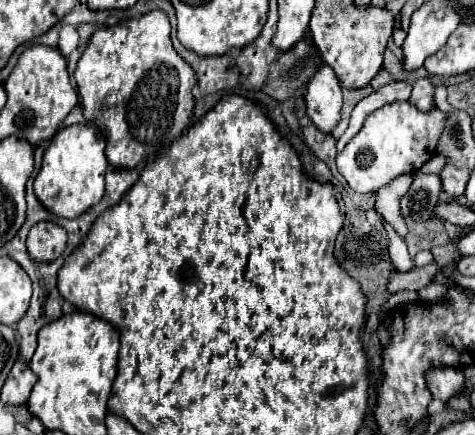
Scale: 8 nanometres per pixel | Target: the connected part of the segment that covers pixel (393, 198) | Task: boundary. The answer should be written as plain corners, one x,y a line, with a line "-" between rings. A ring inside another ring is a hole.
404,174
400,178
394,178
388,186
382,186
376,192
376,210
386,218
386,222
398,232
398,236
406,236
406,222
400,216
400,198
402,194
408,192
410,184
412,184
414,176
412,174

